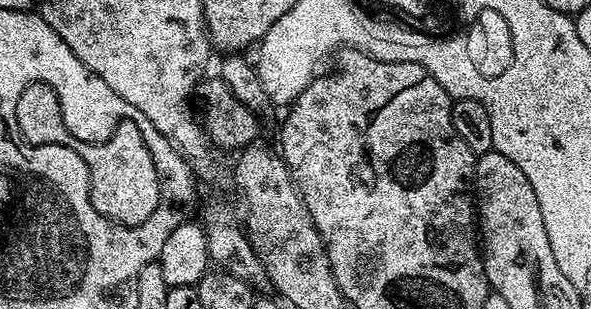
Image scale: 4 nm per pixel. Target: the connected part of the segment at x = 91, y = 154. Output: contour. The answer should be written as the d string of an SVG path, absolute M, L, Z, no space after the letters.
M120 122L118 128L104 142L96 145L81 145L80 155L88 165L90 176L90 204L103 218L120 226L141 226L156 211L162 201L162 183L154 156L138 132L138 124Z

